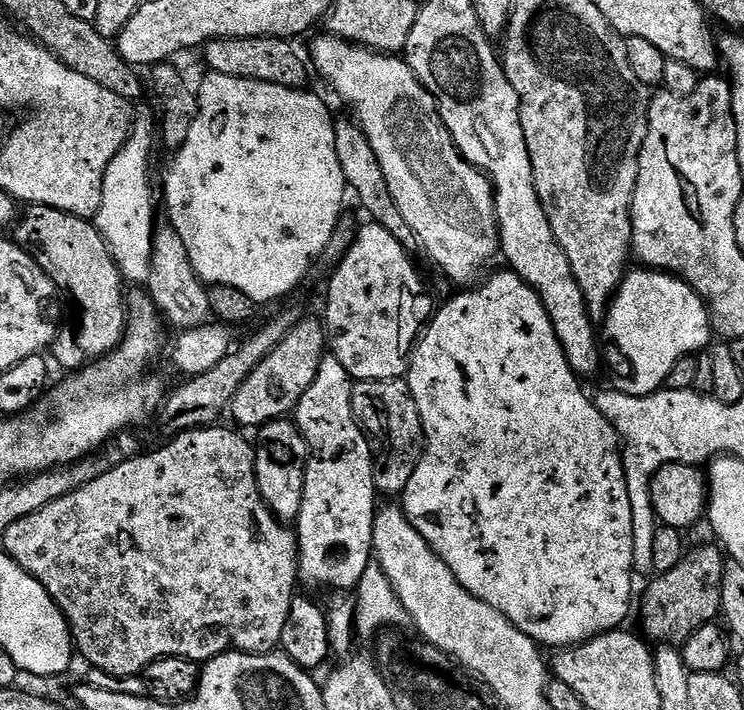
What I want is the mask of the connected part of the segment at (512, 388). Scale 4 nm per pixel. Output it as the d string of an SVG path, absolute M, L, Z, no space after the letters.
M503 270L497 276L492 276L488 281L485 279L477 292L468 292L472 290L460 290L453 300L448 300L444 305L435 309L434 315L429 319L417 345L412 350L412 359L408 366L408 389L412 391L414 402L418 406L418 414L424 423L424 451L420 454L420 461L414 470L414 474L410 478L410 482L405 486L402 493L402 507L404 509L404 517L409 520L414 526L414 530L418 530L418 534L422 534L422 538L426 538L426 542L434 550L434 554L438 554L438 558L442 558L442 562L446 562L446 566L450 566L450 570L454 574L454 578L463 586L470 594L474 594L474 598L478 598L482 602L486 602L486 606L494 606L494 610L501 612L507 620L510 621L518 630L522 630L522 634L526 634L531 640L543 646L545 649L563 650L571 648L578 644L584 644L588 640L592 640L595 636L601 636L603 632L615 632L621 627L620 624L628 616L628 611L633 611L634 600L632 604L632 576L634 577L634 569L632 567L632 559L634 558L634 517L630 515L630 494L626 490L626 474L624 473L624 457L622 455L622 441L616 435L616 427L607 420L599 407L584 393L584 388L581 381L578 379L575 372L572 371L570 362L566 358L566 354L562 350L562 346L558 342L558 338L554 334L554 326L550 322L550 318L546 314L546 310L542 306L542 302L538 298L538 294L529 286L525 280L516 272L511 270Z

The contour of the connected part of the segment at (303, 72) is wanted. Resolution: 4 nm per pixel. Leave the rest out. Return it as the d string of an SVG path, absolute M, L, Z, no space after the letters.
M259 36L258 38L226 38L209 40L203 45L204 60L211 71L226 74L230 78L261 80L287 88L304 88L308 80L309 65L291 48L287 39L278 36Z

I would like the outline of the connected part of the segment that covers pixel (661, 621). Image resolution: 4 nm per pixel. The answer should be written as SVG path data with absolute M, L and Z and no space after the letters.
M715 543L712 544L696 548L693 552L691 549L674 570L666 570L649 579L653 580L644 592L644 601L638 604L640 620L644 623L643 635L649 641L660 640L656 642L682 646L700 627L713 623L721 615L720 587L726 556Z

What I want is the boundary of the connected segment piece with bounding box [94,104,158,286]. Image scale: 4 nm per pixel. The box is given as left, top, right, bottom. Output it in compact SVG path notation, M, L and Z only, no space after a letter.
M140 104L135 107L133 113L132 130L128 134L128 140L122 150L115 155L107 167L103 180L102 205L94 217L96 228L103 236L114 262L120 268L120 274L127 283L136 283L136 286L147 283L149 278L149 260L152 257L152 234L154 231L154 219L148 209L148 159L152 156L152 135L158 132L154 123L154 112Z

